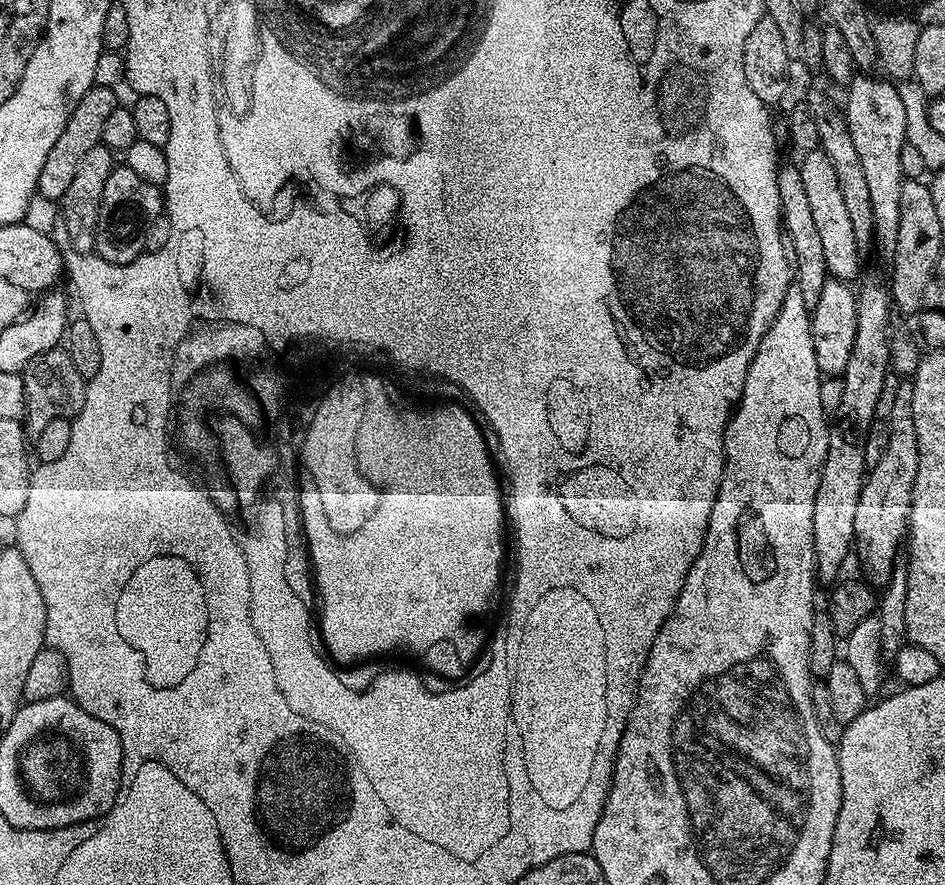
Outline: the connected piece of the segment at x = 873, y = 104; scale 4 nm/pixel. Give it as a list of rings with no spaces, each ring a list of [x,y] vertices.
[[[872,74],[853,75],[846,88],[848,101],[842,104],[842,111],[868,183],[870,207],[874,210],[875,247],[880,247],[884,254],[891,254],[898,242],[898,198],[905,181],[902,174],[902,146],[906,143],[906,110],[902,106],[899,87],[887,78],[879,79],[875,80]]]

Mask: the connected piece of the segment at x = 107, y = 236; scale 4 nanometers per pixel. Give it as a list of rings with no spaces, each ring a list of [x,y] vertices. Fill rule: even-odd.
[[[113,167],[110,178],[106,178],[106,187],[102,189],[102,199],[98,206],[95,255],[115,264],[125,264],[138,258],[145,251],[143,242],[146,226],[154,212],[154,207],[148,200],[159,201],[161,196],[161,189],[157,185],[138,178],[129,168]]]

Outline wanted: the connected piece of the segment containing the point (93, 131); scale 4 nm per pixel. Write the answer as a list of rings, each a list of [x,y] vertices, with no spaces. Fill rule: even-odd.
[[[103,82],[92,85],[86,94],[82,94],[82,102],[74,106],[74,114],[66,122],[66,130],[54,142],[54,147],[50,154],[46,154],[46,162],[42,162],[42,174],[38,174],[36,191],[42,197],[58,202],[66,194],[66,189],[70,187],[70,181],[74,178],[75,171],[78,170],[78,162],[82,162],[83,156],[90,150],[94,150],[96,144],[102,141],[102,126],[106,123],[106,117],[118,107],[116,92],[112,88],[107,88]]]

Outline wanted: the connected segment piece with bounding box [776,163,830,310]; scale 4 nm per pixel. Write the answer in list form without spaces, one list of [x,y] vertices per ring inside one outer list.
[[[781,163],[776,169],[778,178],[778,202],[780,203],[780,219],[782,232],[787,243],[794,248],[794,286],[802,294],[802,302],[808,309],[818,306],[818,297],[822,295],[822,286],[830,279],[828,267],[819,231],[814,223],[810,201],[806,195],[802,174],[795,163]]]

